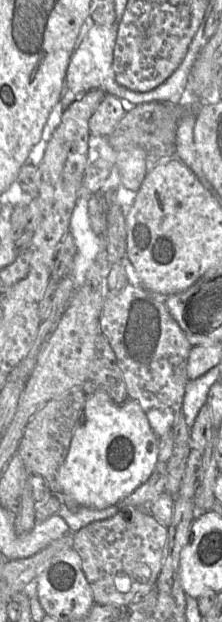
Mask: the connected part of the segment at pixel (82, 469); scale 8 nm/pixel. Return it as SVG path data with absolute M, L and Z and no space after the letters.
M105 392L86 395L81 419L73 432L68 453L59 470L58 484L61 492L84 507L104 509L115 505L151 475L158 462L158 440L144 411L136 401L127 399L122 404L116 404Z

